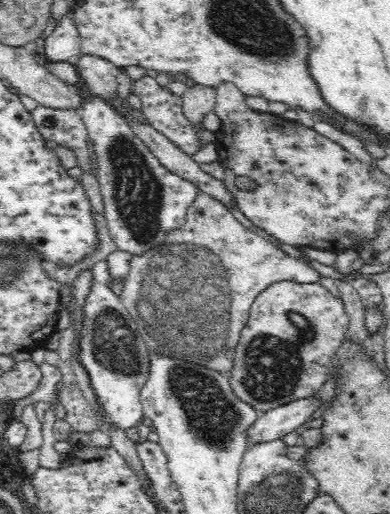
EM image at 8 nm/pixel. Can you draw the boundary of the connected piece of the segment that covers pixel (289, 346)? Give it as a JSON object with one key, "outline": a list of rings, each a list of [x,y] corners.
{"outline":[[[289,279],[275,281],[257,292],[247,313],[237,348],[233,350],[233,368],[227,373],[237,399],[262,413],[293,400],[315,398],[333,368],[332,359],[337,350],[347,341],[348,318],[339,296],[320,283],[299,283]]]}

